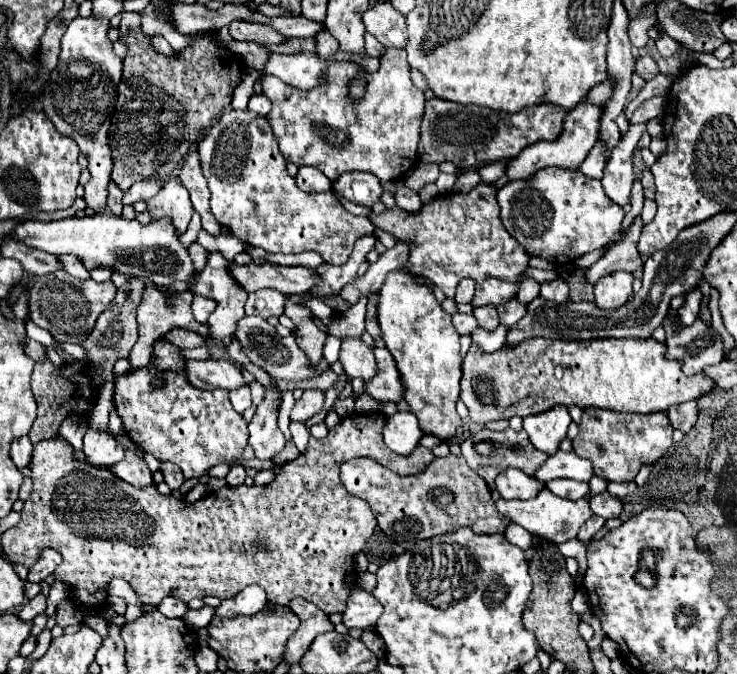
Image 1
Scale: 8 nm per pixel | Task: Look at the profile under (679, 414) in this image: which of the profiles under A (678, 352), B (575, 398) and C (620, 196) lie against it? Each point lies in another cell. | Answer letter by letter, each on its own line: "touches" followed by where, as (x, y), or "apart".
A: apart
B: touches (681, 403)
C: apart

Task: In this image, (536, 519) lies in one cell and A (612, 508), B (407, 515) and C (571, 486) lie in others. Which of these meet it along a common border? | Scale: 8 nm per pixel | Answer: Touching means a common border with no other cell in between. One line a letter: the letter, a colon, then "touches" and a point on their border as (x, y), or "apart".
A: touches (590, 507)
B: touches (502, 513)
C: touches (572, 499)

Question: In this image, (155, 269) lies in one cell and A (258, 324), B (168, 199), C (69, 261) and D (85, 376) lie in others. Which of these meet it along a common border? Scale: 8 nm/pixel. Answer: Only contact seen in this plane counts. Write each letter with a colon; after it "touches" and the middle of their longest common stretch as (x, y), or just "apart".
A: apart
B: touches (171, 221)
C: touches (77, 259)
D: touches (135, 277)

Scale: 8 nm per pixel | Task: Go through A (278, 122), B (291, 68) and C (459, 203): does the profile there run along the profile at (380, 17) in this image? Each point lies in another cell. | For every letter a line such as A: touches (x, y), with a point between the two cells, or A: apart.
A: touches (395, 47)
B: apart
C: apart

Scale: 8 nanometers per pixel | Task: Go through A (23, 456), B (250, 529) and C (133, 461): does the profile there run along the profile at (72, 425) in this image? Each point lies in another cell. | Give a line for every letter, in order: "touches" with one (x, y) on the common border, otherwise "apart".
A: apart
B: touches (66, 441)
C: apart

